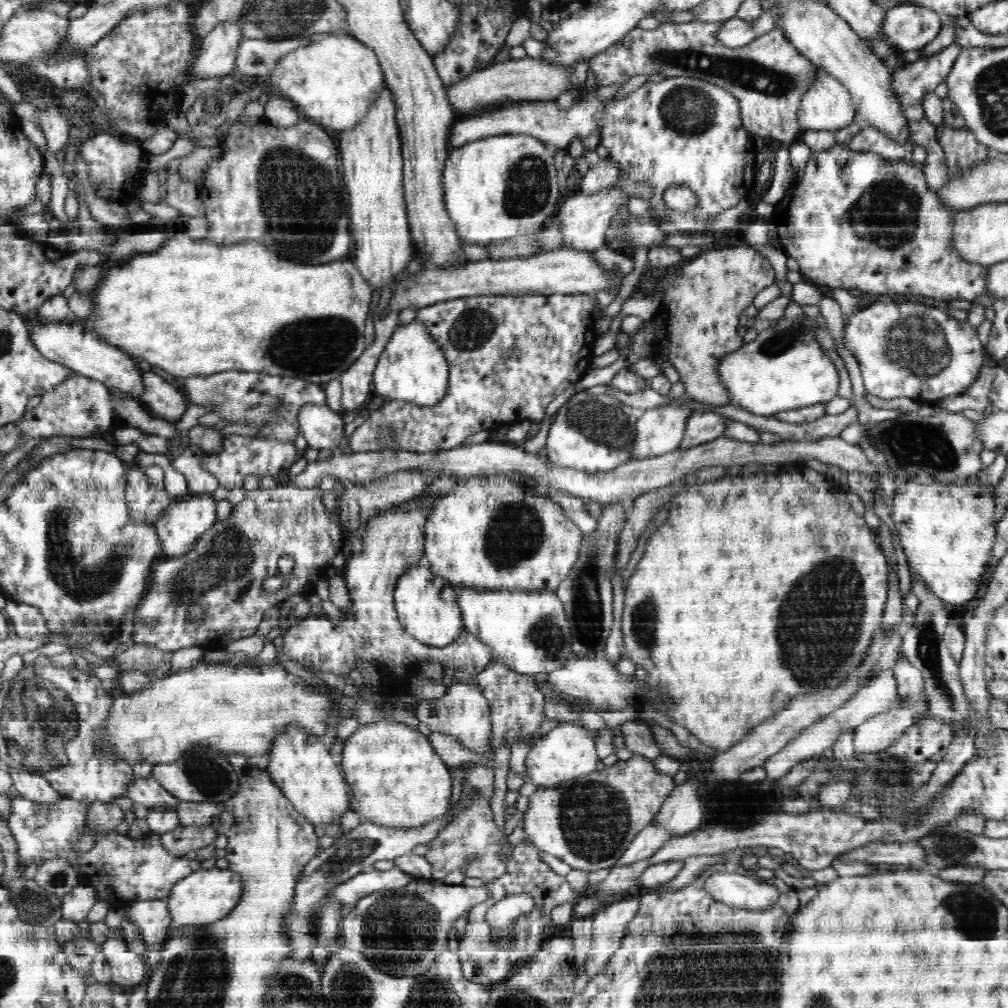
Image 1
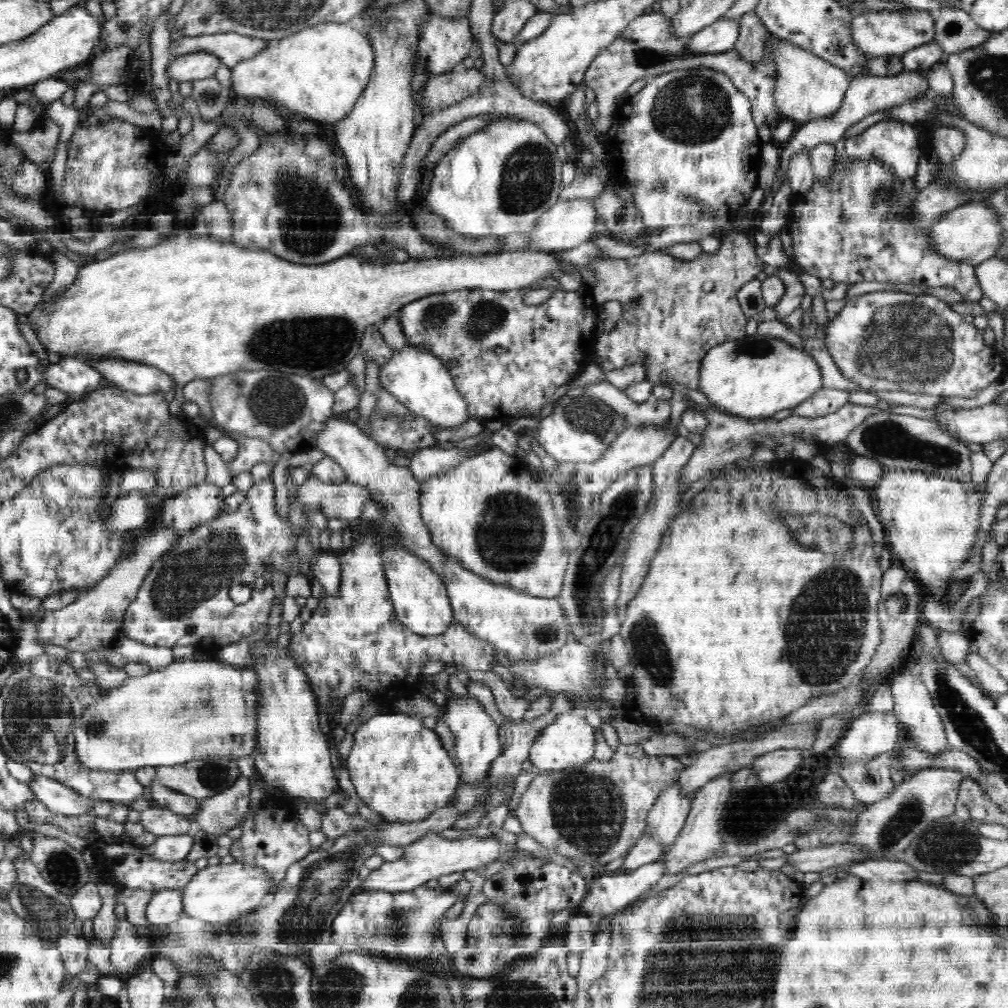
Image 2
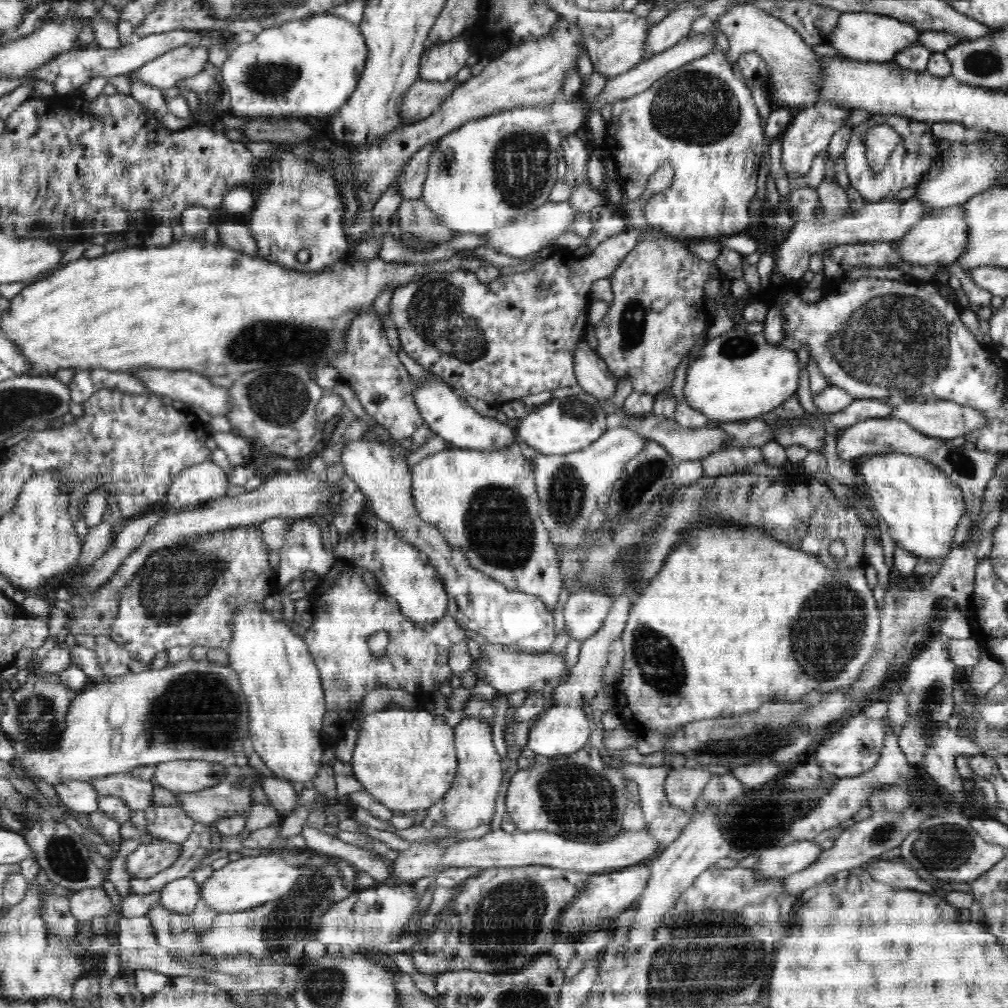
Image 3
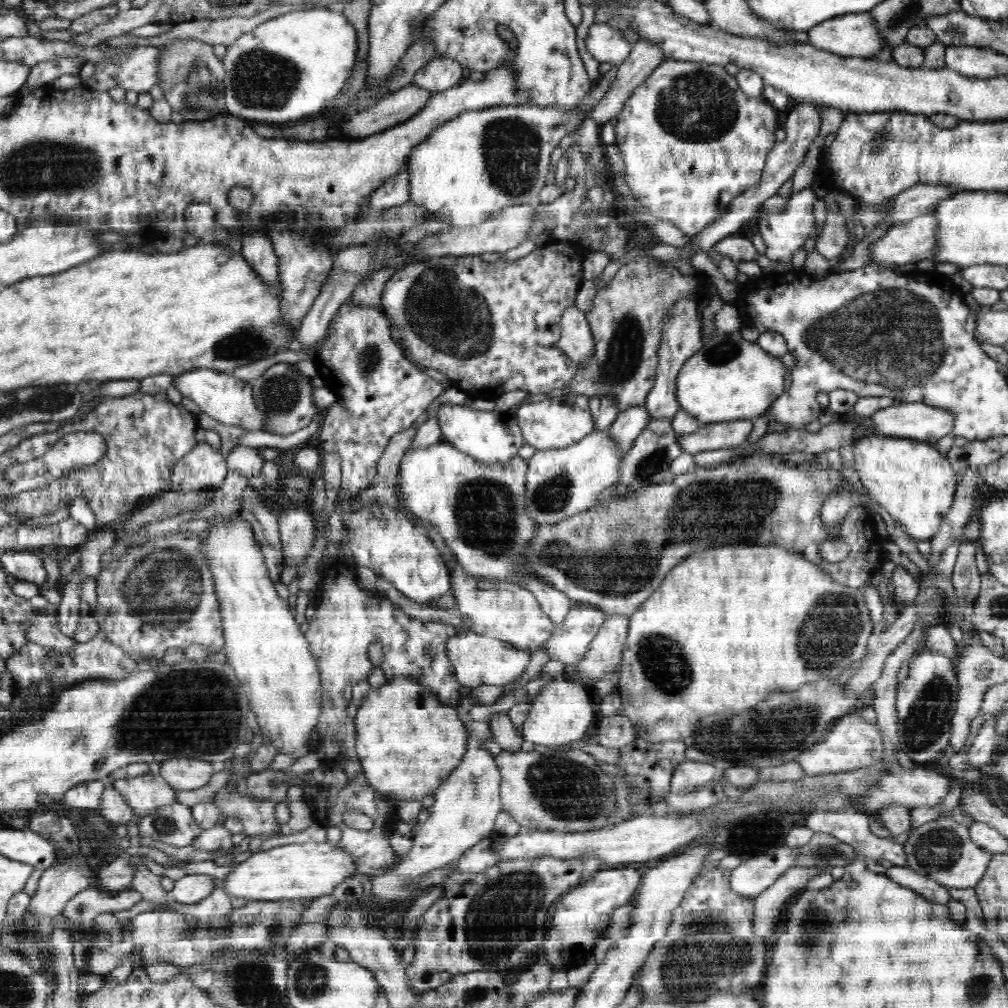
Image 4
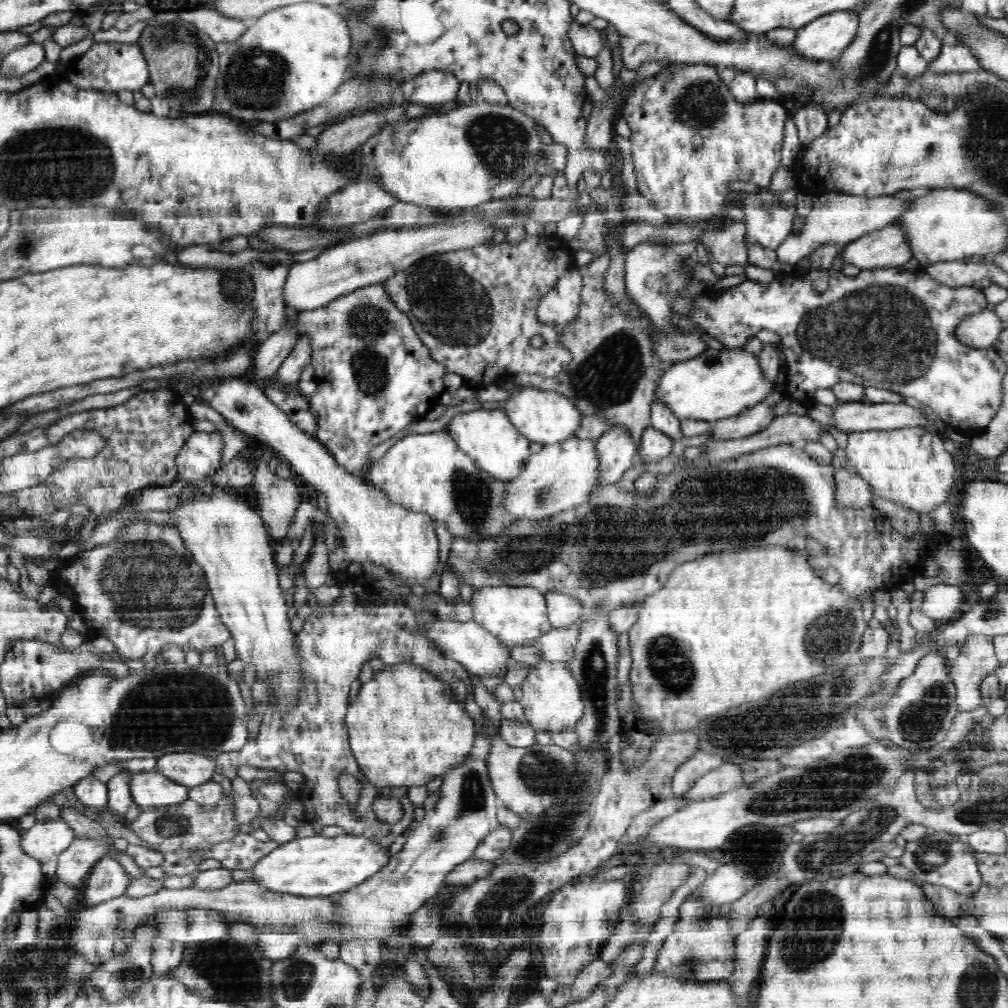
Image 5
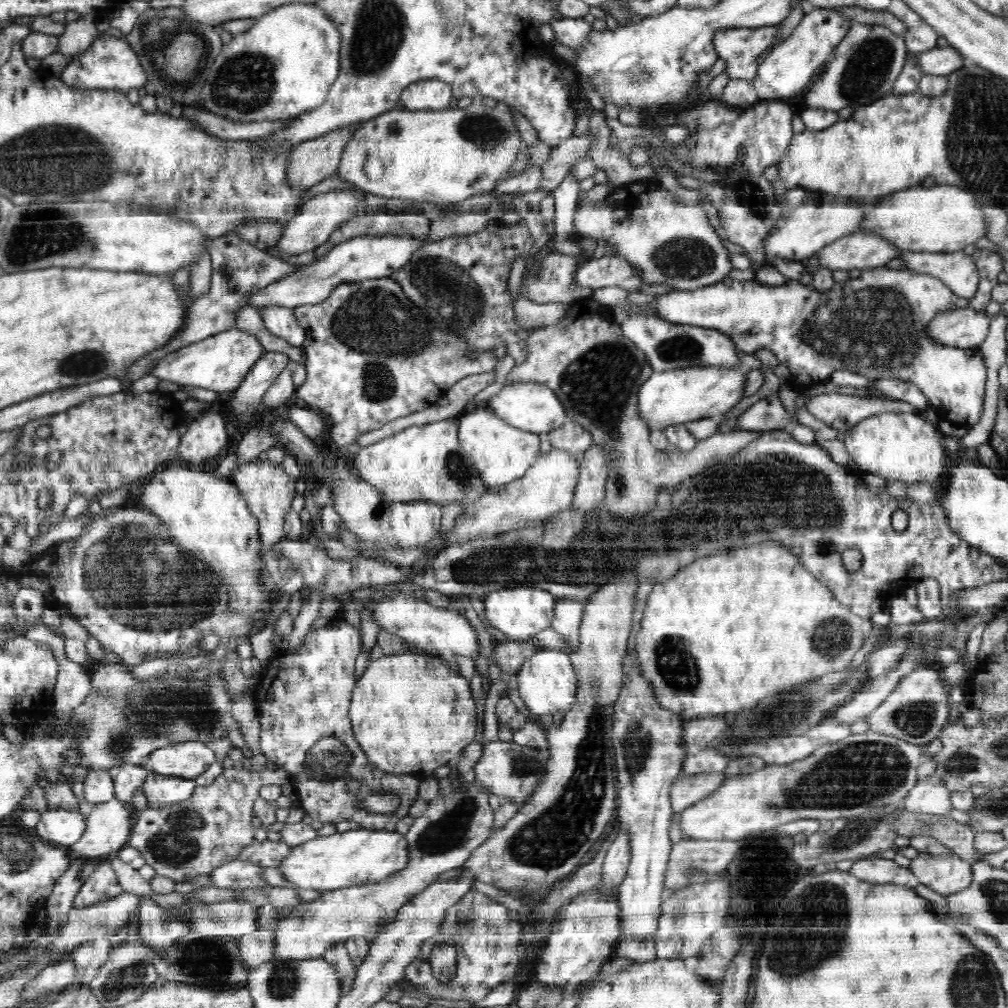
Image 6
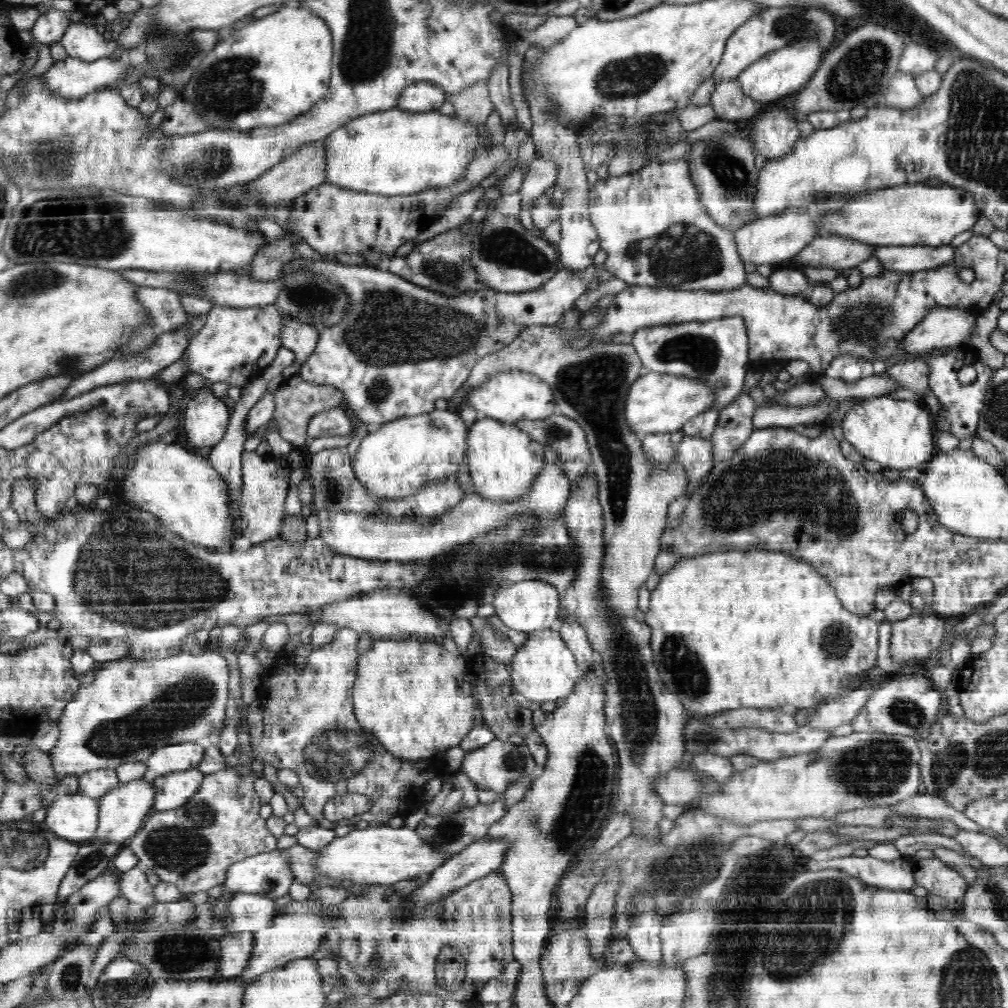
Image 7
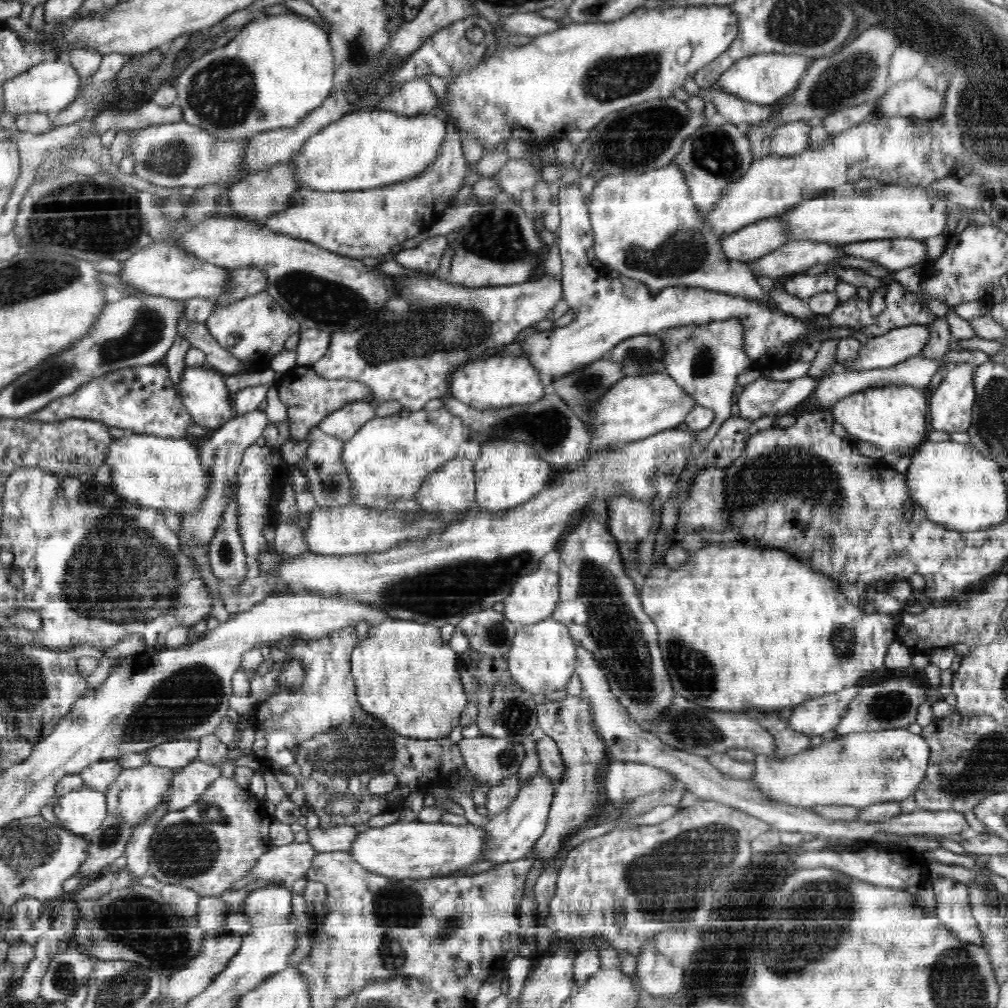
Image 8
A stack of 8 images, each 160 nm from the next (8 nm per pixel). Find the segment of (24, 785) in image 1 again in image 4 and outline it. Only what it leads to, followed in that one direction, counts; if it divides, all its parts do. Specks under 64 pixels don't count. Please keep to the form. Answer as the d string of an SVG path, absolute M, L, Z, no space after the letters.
M108 777L77 784L65 792L63 804L72 810L88 809L98 810L104 789L111 784Z

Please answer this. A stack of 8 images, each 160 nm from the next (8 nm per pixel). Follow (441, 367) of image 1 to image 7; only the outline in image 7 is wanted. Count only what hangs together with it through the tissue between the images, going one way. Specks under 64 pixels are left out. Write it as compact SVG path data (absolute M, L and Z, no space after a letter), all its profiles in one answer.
M490 417L477 419L467 430L466 454L471 491L496 503L517 502L532 488L538 474L544 470L544 449L526 431Z

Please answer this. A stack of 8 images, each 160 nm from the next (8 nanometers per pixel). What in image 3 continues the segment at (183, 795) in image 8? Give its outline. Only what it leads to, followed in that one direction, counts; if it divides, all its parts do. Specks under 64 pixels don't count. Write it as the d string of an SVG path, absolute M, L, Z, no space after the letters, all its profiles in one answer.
M131 773L101 776L89 780L89 783L97 790L99 796L121 798L132 810L144 810L154 805L151 800L154 785L150 781L132 776Z

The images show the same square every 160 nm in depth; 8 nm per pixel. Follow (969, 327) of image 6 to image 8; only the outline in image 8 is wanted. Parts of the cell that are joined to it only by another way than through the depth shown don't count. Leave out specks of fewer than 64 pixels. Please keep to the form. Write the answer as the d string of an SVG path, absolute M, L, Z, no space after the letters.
M926 325L902 326L882 336L865 339L859 356L846 367L852 371L886 368L908 357L919 356L928 340L930 331Z

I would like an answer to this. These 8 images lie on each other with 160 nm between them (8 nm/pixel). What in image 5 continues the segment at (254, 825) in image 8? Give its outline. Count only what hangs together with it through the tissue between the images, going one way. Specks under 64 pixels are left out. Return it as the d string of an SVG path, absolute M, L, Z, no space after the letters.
M231 792L228 799L219 797L217 803L211 807L204 807L200 802L186 799L184 802L168 807L148 808L136 817L130 829L155 851L163 854L165 861L161 864L165 876L184 876L198 871L198 865L204 860L200 852L216 846L218 843L228 842L240 835L240 821L236 815L234 805L235 794Z

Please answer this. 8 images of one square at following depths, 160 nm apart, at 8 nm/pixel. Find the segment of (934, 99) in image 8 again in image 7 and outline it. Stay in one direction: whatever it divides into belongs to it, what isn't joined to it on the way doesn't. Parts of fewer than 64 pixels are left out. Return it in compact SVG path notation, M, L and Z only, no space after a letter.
M897 73L886 90L885 104L882 106L898 108L899 110L912 110L912 108L918 108L920 102L926 100L926 97L920 95L914 76Z

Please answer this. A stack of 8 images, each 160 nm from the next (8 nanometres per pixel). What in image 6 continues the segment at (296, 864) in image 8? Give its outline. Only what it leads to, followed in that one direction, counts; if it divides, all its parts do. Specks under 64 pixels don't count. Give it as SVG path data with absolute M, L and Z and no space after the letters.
M235 858L212 872L212 884L230 890L265 887L269 884L262 879L263 867Z

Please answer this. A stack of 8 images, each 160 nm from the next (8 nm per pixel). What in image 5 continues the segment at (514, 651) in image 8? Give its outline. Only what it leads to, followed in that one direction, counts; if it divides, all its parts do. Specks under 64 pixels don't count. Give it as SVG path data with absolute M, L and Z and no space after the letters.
M552 660L538 662L530 669L529 675L521 686L521 703L524 707L525 721L536 731L572 730L583 714L583 701L578 682L564 661Z

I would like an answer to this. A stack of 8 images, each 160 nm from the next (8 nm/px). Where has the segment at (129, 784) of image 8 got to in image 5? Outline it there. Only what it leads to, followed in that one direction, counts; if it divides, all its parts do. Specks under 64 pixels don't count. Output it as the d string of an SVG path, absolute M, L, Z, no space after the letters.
M75 838L72 844L59 854L53 878L70 888L81 890L90 870L105 856L108 847L105 840Z

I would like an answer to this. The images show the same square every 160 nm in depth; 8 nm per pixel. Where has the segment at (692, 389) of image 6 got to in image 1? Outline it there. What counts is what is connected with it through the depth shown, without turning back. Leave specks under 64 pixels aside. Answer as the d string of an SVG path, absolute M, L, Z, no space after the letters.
M806 314L793 319L782 317L758 333L755 340L746 341L737 352L724 357L718 364L718 377L720 377L722 387L730 391L730 399L735 400L755 415L768 417L777 412L831 401L838 394L840 376L834 363L824 355L824 350L816 339L816 330L821 327L822 324L818 324L814 317Z

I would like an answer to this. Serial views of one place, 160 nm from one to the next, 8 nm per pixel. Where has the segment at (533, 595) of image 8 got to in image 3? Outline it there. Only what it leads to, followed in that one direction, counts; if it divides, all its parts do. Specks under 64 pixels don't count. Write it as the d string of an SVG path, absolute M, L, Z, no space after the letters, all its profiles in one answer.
M368 435L362 439L345 442L341 449L341 463L345 468L345 475L352 479L364 493L368 502L372 504L372 512L390 524L399 533L400 540L416 546L418 551L425 553L426 557L430 559L430 565L438 570L438 577L442 578L448 596L447 615L452 616L460 627L468 628L468 630L485 636L488 643L506 645L512 650L525 653L548 653L550 646L556 640L553 612L536 596L521 591L510 591L503 583L472 568L462 552L447 544L435 526L423 521L418 516L418 511L414 506L414 497L412 497L412 471L408 468L401 450L390 448L380 440Z

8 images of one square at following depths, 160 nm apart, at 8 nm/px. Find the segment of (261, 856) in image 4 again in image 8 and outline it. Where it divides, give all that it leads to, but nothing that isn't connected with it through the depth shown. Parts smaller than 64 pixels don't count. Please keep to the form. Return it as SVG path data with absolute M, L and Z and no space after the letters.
M398 820L384 828L368 828L350 843L348 853L370 872L381 873L382 876L404 880L409 878L428 879L434 876L450 875L472 866L486 844L486 852L490 842L486 828L468 825L445 824L440 820L434 823Z

